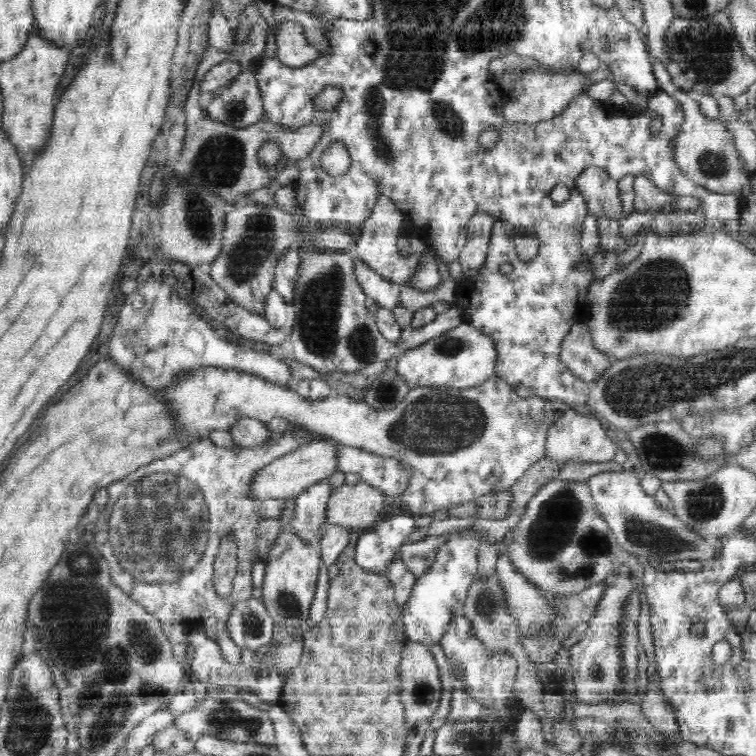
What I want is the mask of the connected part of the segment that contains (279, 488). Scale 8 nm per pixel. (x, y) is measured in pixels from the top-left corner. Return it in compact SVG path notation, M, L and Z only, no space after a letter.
M334 439L308 442L292 450L290 454L272 460L258 471L254 482L249 486L249 498L252 503L278 498L296 498L304 489L314 483L330 478L338 470L338 448L341 444Z

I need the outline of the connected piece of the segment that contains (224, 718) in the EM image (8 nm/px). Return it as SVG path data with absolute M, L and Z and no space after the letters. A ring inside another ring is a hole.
M204 698L200 708L194 708L184 714L174 716L175 726L193 741L196 741L201 734L214 734L222 740L232 740L232 742L258 742L258 744L275 744L275 730L272 720L268 718L266 712L240 702L240 700L210 700Z

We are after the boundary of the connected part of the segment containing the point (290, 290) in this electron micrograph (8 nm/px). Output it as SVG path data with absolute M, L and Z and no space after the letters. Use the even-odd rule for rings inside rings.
M292 248L282 254L277 262L277 269L274 270L273 290L278 292L289 305L294 298L294 288L298 282L298 275L300 275L300 259L300 250Z

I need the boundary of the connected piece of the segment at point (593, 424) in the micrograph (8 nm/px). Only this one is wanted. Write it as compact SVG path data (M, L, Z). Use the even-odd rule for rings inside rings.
M570 409L548 429L545 456L563 466L569 460L577 462L606 462L619 451L604 431L605 424L596 416L581 416Z

